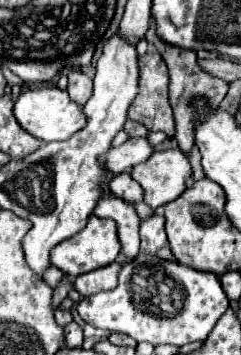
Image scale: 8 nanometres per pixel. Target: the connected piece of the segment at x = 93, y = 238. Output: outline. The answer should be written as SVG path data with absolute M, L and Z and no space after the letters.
M92 214L90 222L74 238L68 238L66 242L60 242L58 246L54 246L54 250L50 254L50 262L54 266L58 266L64 274L68 274L70 278L76 278L80 274L86 274L96 268L112 264L116 260L116 256L120 254L120 250L122 250L122 246L120 246L118 234L116 234L114 220L98 218Z

